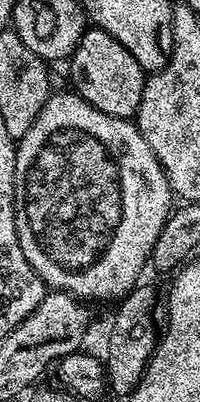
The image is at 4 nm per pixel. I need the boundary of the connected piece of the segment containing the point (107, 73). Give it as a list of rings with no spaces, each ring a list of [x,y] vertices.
[[[95,26],[89,27],[82,34],[78,46],[72,51],[72,84],[76,95],[81,96],[90,106],[102,110],[102,114],[110,114],[114,118],[132,120],[142,102],[142,90],[146,73],[134,62],[134,54],[115,40],[106,30]]]

